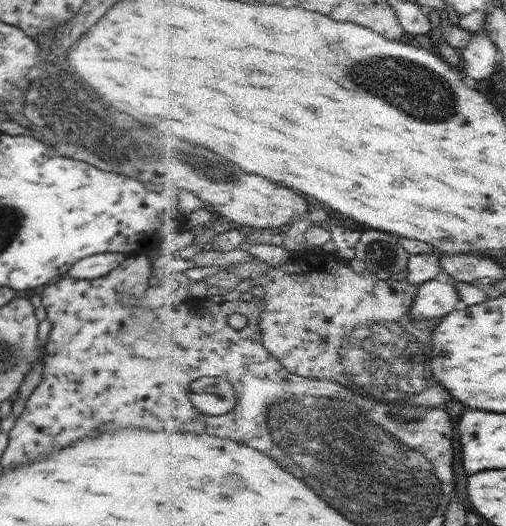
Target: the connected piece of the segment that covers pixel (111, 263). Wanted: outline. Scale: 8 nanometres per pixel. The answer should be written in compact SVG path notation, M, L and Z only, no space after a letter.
M99 253L99 255L91 255L85 257L81 261L77 261L75 265L67 272L69 278L92 280L107 275L113 271L118 265L123 263L128 255L124 253Z

